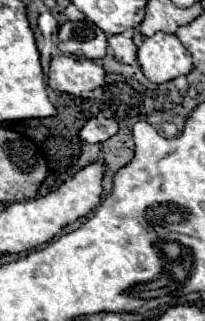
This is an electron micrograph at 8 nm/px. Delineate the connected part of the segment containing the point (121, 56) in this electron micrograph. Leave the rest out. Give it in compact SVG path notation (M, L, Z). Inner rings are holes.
M114 34L114 36L108 36L108 46L118 62L122 62L122 64L136 62L136 44L132 42L132 38L128 38L124 34Z

